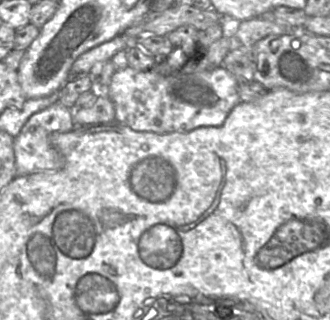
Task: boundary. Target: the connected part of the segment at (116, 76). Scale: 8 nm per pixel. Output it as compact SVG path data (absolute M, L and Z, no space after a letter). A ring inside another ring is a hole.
M165 57L158 59L157 65L147 71L137 71L130 66L115 71L107 88L107 97L115 107L115 122L139 132L188 132L203 126L221 126L231 110L241 102L237 91L238 83L227 69L220 66L212 70L185 74L173 71L165 62L162 67L164 60Z

